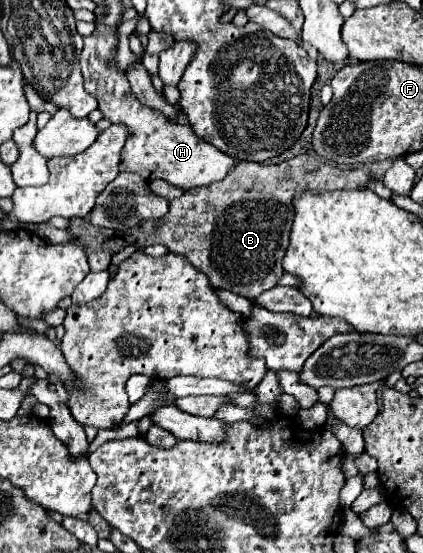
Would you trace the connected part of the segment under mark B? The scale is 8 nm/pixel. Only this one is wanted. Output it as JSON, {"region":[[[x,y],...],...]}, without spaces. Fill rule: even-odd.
{"region":[[[309,154],[295,156],[275,166],[237,160],[221,182],[185,190],[181,198],[171,200],[169,212],[159,220],[143,220],[127,232],[115,232],[97,228],[83,218],[69,218],[67,230],[73,234],[73,242],[85,248],[91,272],[107,270],[111,256],[131,244],[135,244],[137,250],[163,244],[201,270],[213,288],[225,288],[255,300],[261,292],[273,288],[283,274],[281,262],[289,246],[293,224],[291,200],[303,190],[353,190],[367,186],[369,180],[371,174],[361,168],[341,170]]]}

